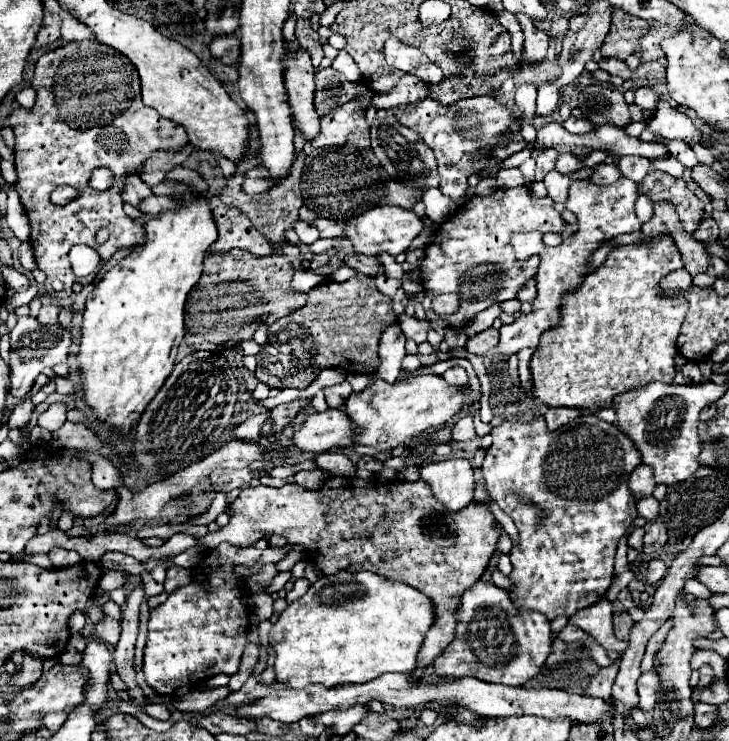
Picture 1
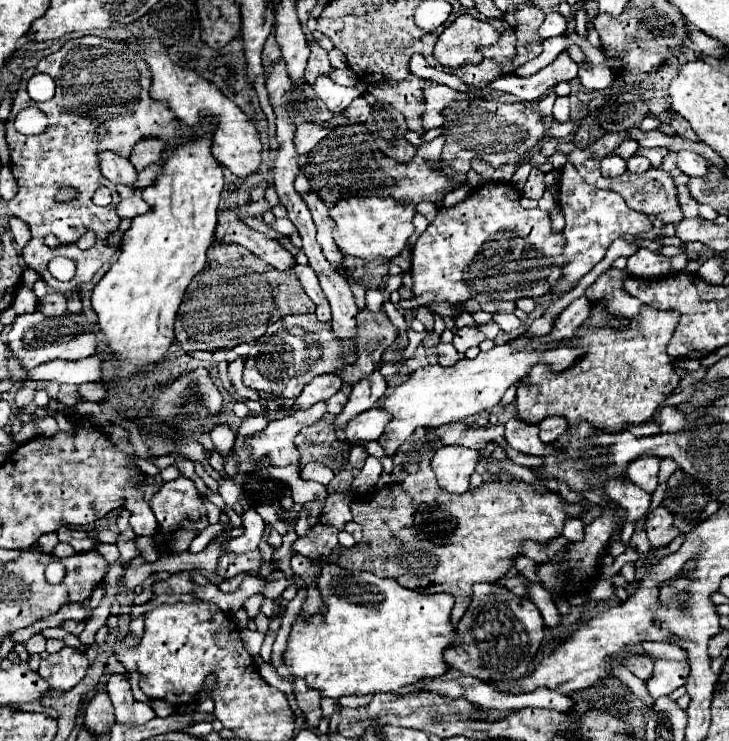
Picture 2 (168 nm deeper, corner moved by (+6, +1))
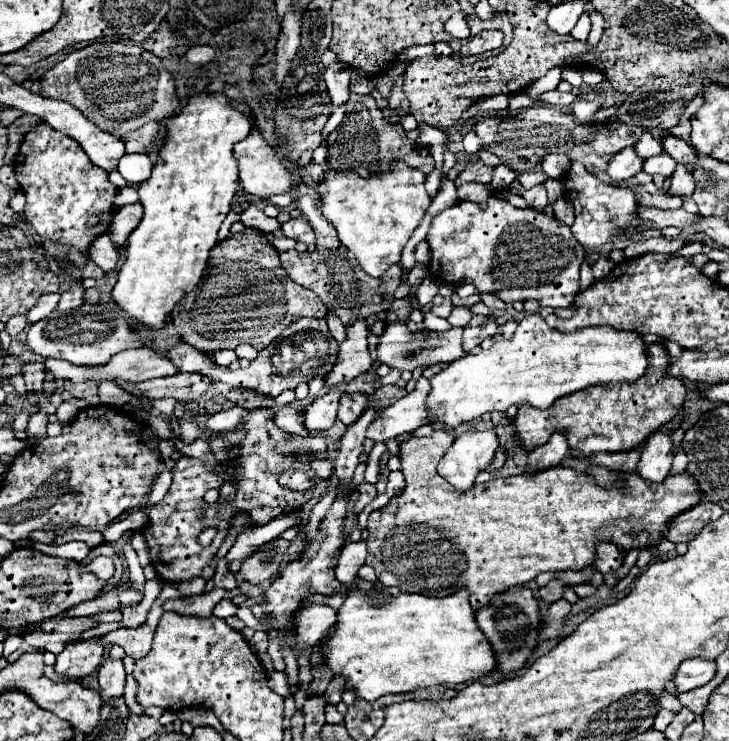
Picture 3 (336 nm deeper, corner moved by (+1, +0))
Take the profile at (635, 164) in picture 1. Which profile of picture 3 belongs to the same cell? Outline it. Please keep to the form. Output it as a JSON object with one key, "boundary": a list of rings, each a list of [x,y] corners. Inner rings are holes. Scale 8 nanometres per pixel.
{"boundary":[[[662,153],[662,155],[658,155],[658,157],[650,157],[650,159],[646,159],[642,171],[650,173],[650,175],[660,173],[660,175],[664,175],[664,177],[670,177],[670,175],[674,173],[674,167],[676,167],[676,161],[674,161],[670,155]]]}

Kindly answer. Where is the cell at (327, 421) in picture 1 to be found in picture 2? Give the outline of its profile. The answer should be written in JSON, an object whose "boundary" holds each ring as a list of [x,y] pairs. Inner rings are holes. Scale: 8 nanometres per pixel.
{"boundary":[[[371,408],[347,424],[347,430],[345,430],[347,440],[351,444],[363,442],[363,440],[379,440],[379,436],[383,434],[389,422],[391,422],[391,416],[383,412],[383,408]]]}

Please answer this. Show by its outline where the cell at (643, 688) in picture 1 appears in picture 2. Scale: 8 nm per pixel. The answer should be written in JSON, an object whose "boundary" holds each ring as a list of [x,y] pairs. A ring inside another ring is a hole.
{"boundary":[[[657,660],[653,678],[647,680],[647,688],[651,696],[657,700],[661,696],[669,696],[679,686],[685,686],[689,676],[689,664],[679,660]]]}

